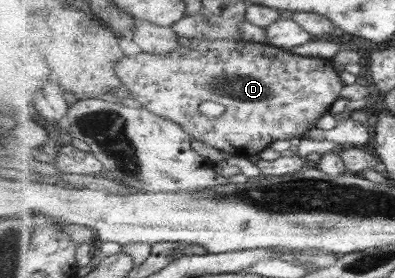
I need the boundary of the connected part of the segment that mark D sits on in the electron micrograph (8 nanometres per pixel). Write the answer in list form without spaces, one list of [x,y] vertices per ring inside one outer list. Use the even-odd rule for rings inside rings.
[[[199,39],[192,41],[189,47],[179,47],[168,55],[153,55],[142,51],[126,56],[116,62],[116,75],[123,81],[132,99],[139,102],[142,108],[179,123],[194,140],[244,158],[258,155],[273,141],[301,138],[307,130],[317,126],[321,117],[328,114],[331,105],[341,98],[341,91],[345,87],[330,59],[304,57],[273,45],[227,39]],[[205,101],[224,106],[224,114],[216,118],[205,117],[199,111],[199,105]]]

